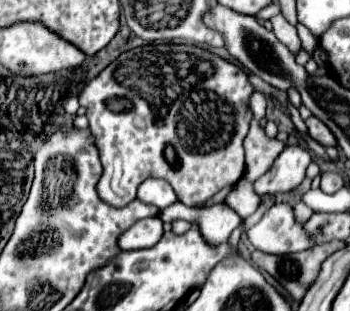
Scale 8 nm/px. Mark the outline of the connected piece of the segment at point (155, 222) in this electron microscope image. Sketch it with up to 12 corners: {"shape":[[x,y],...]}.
{"shape":[[160,217],[134,223],[118,245],[154,247],[164,233]]}

